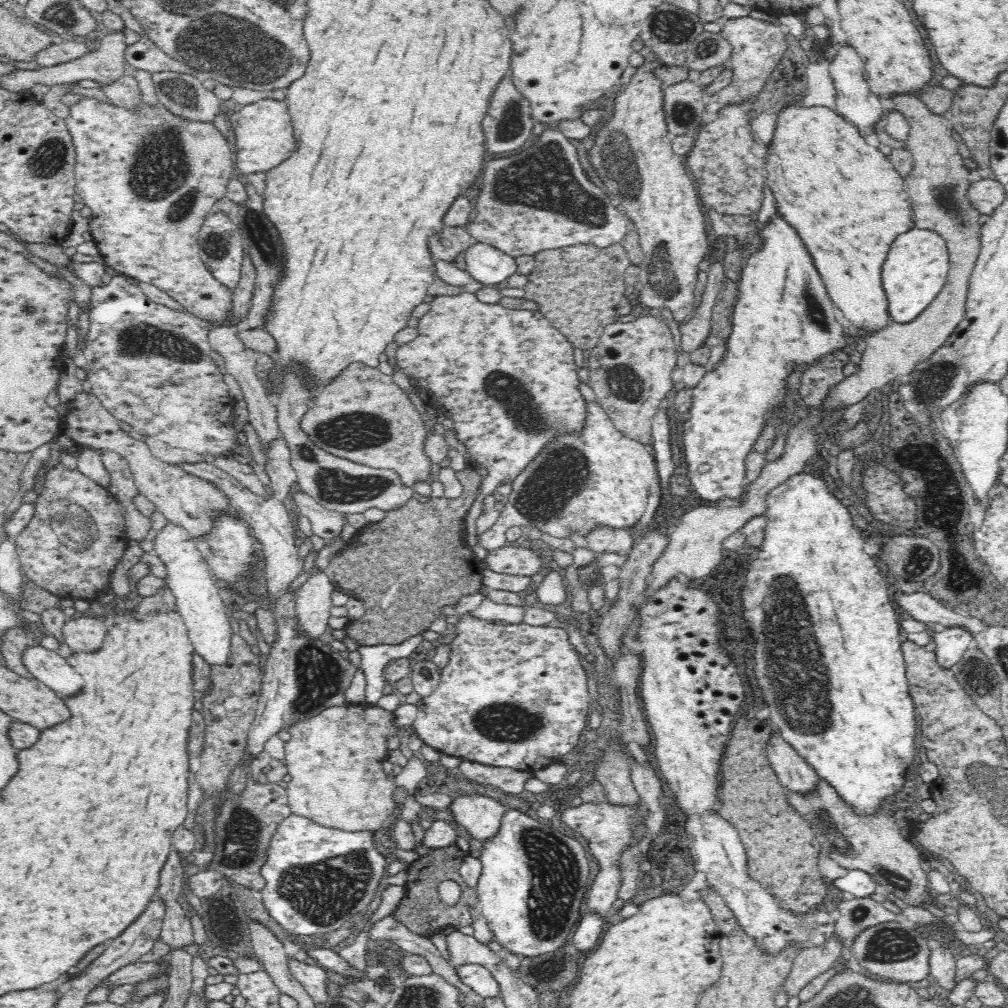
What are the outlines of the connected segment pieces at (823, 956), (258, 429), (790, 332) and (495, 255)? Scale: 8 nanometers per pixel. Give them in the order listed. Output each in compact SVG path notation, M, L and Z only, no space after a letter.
M832 934L822 944L800 948L782 989L787 991L789 997L798 995L806 982L810 982L814 976L828 970L834 962L840 960L844 947L843 940L837 934Z
M216 325L208 333L208 342L211 351L217 352L224 360L225 370L230 376L234 376L238 384L238 389L241 390L243 399L245 400L246 409L248 411L248 422L252 424L255 430L255 436L258 437L261 443L261 450L267 454L273 440L279 439L281 432L277 423L277 408L275 404L270 402L270 394L267 392L267 387L263 381L259 380L257 375L256 365L259 353L247 348L238 336L236 336L236 325L232 326L218 326Z
M777 213L776 218L774 218L772 222L762 226L759 236L763 238L763 245L758 252L750 255L746 266L744 266L742 270L739 297L736 298L737 301L732 314L732 332L727 338L728 354L726 354L726 357L715 371L707 372L702 377L700 384L693 388L692 405L689 408L690 418L688 418L682 426L684 460L686 460L688 468L687 482L690 488L696 490L696 492L700 494L700 498L704 498L704 500L720 500L720 498L726 498L726 496L728 496L728 498L734 498L734 500L740 500L742 494L744 494L744 458L746 458L746 454L752 450L754 442L758 440L758 434L762 432L762 428L764 428L764 424L766 424L766 420L768 420L768 414L772 414L772 412L784 402L784 398L786 398L786 378L788 378L786 366L788 366L788 364L810 364L810 362L814 362L819 356L823 357L826 354L830 354L830 352L834 352L834 350L847 346L846 340L843 339L844 334L842 334L842 326L836 322L836 316L834 316L834 306L832 306L830 298L826 296L826 288L824 288L824 284L822 284L822 280L820 280L816 268L814 268L814 262L812 262L812 258L810 258L810 254L808 254L808 250L806 250L806 246L804 246L804 242L802 242L800 236L796 234L796 230L790 228Z
M476 242L464 252L466 271L483 285L498 284L516 273L514 257L495 246Z

